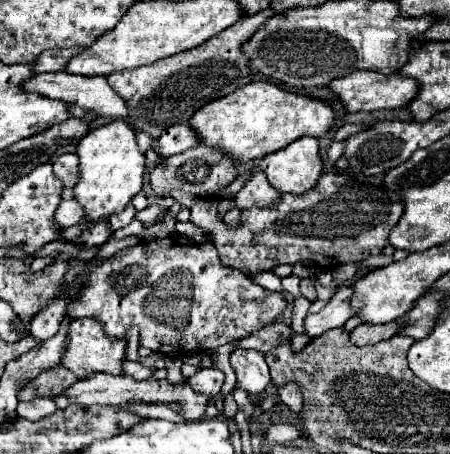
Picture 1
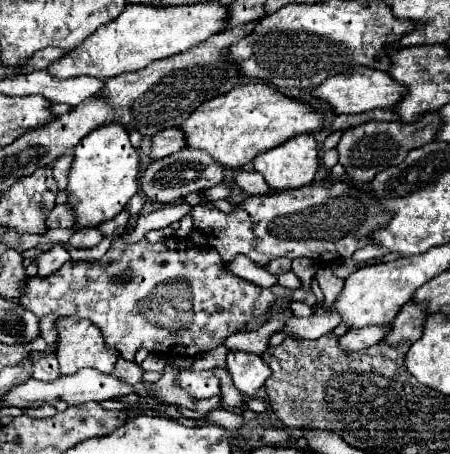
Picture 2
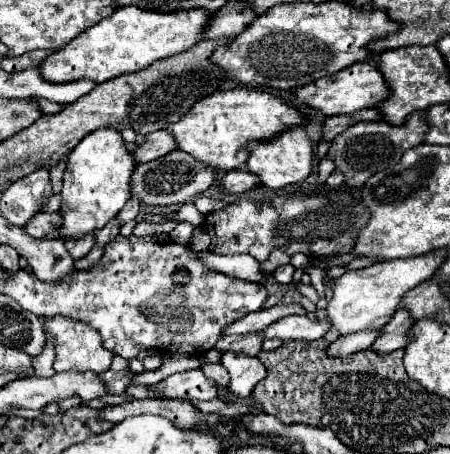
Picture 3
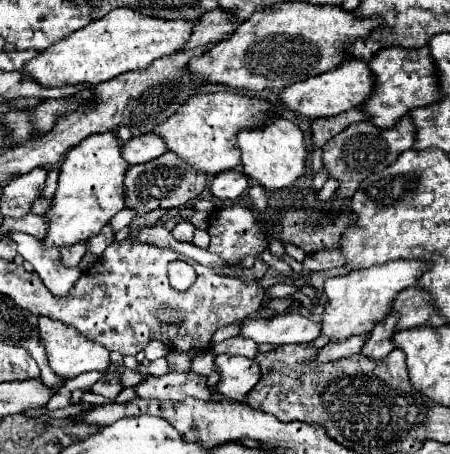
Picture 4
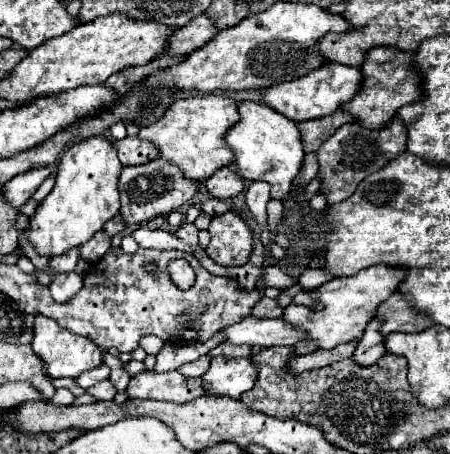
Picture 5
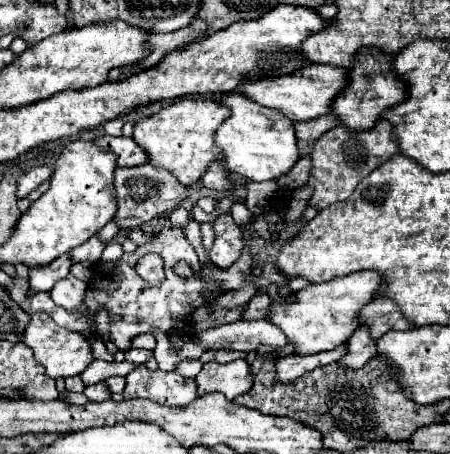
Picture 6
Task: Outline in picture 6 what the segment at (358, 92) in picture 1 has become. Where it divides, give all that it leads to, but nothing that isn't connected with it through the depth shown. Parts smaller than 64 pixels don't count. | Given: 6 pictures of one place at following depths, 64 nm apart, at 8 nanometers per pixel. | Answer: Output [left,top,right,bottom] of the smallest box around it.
[240,64,346,122]

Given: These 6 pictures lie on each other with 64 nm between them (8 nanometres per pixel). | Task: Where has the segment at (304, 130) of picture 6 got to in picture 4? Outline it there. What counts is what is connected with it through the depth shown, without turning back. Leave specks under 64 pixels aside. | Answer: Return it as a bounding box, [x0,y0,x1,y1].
[310,108,366,148]

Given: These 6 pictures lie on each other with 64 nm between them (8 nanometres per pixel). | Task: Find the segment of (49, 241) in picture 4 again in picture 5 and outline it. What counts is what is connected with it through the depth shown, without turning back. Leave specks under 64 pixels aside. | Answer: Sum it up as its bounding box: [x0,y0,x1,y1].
[22,136,122,256]

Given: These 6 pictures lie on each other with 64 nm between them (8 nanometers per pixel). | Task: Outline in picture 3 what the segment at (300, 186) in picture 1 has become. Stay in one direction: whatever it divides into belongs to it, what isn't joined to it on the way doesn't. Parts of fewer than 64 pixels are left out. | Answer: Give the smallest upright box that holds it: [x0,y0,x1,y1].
[246,126,314,190]

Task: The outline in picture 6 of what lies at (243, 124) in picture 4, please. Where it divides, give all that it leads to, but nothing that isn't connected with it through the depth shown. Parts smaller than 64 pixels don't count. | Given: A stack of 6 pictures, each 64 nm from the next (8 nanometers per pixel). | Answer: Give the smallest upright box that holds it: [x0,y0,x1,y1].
[132,98,228,186]

